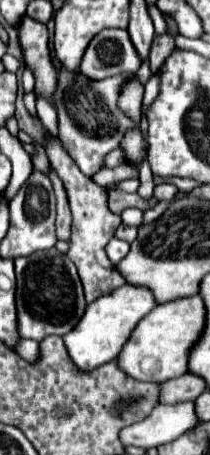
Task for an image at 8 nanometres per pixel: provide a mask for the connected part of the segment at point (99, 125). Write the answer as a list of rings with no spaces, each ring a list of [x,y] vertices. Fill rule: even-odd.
[[[65,68],[59,70],[57,88],[53,92],[59,118],[59,138],[79,170],[89,178],[103,168],[105,156],[119,148],[123,136],[135,128],[135,122],[117,106],[119,92],[123,90],[123,84],[127,84],[127,76],[131,74],[119,74],[107,80],[87,80],[81,72],[67,72]]]

